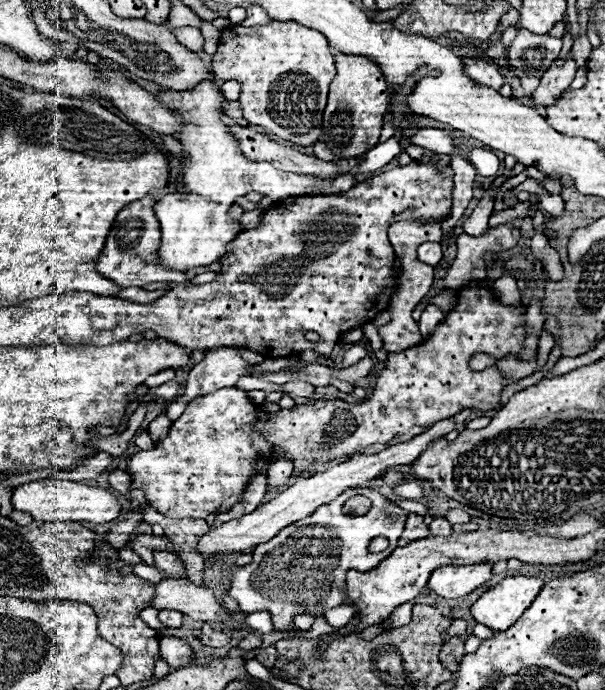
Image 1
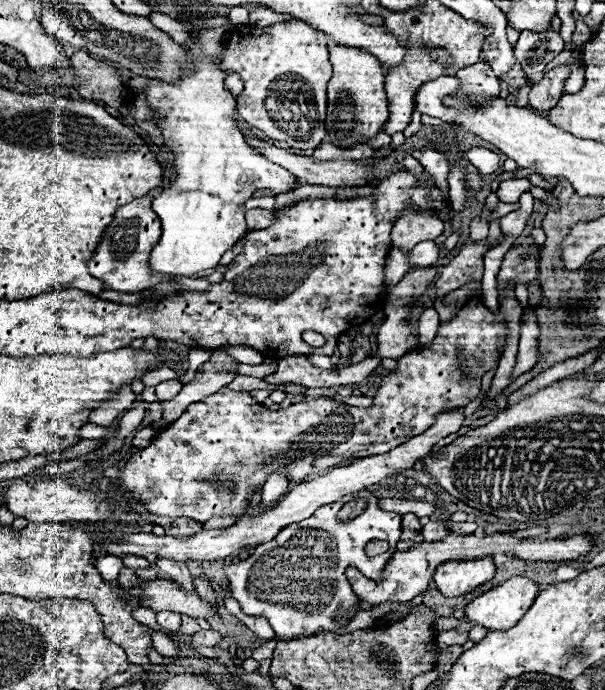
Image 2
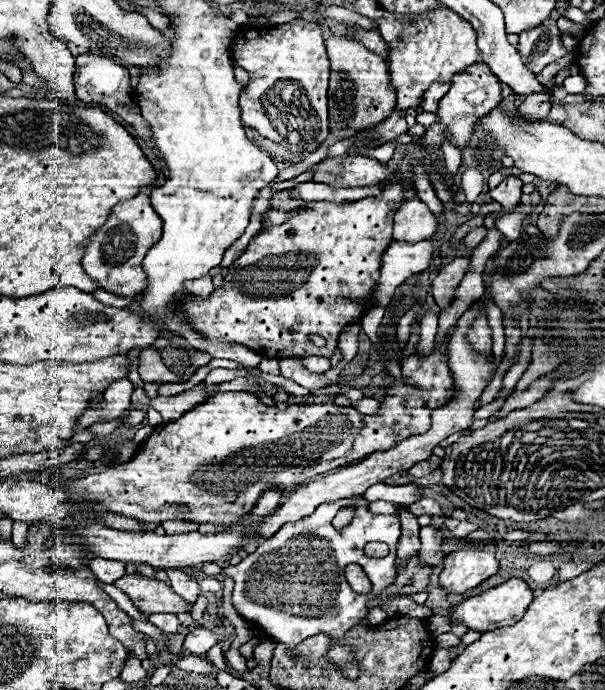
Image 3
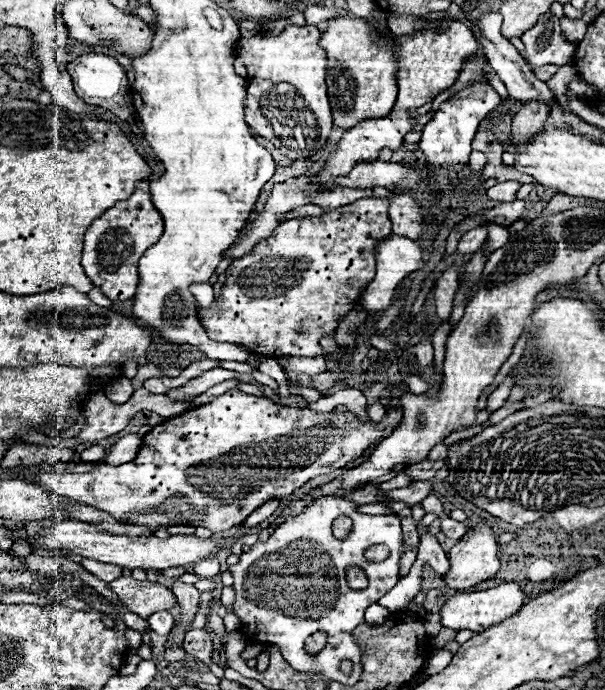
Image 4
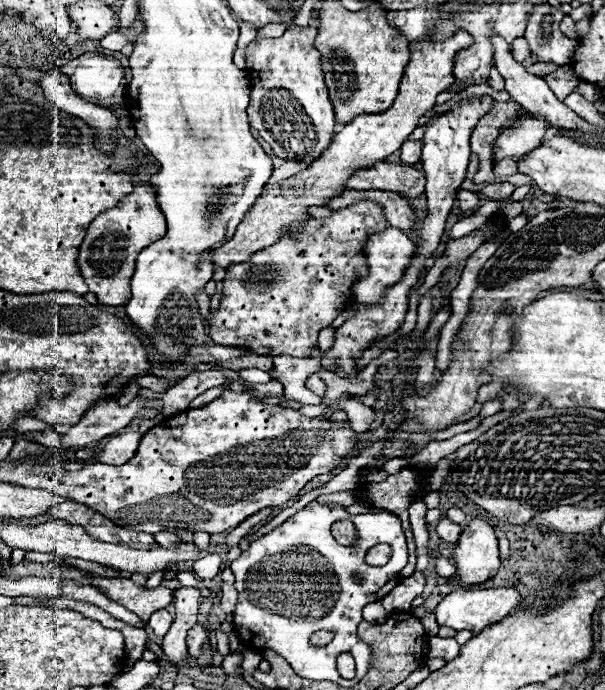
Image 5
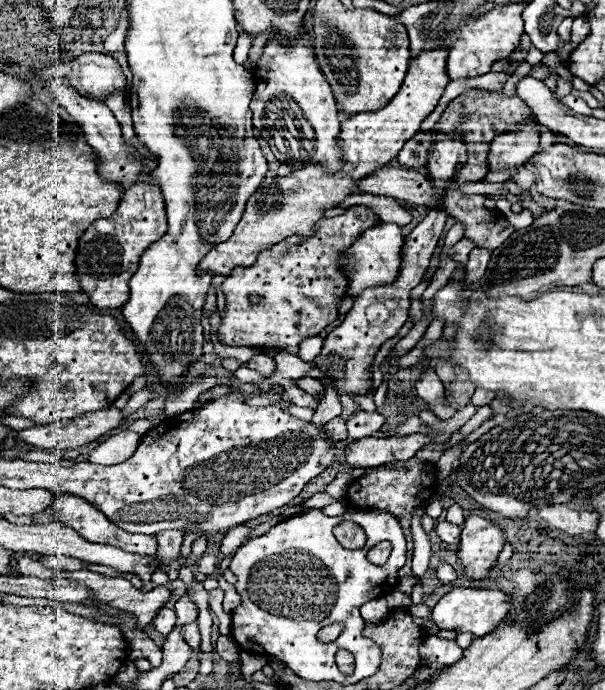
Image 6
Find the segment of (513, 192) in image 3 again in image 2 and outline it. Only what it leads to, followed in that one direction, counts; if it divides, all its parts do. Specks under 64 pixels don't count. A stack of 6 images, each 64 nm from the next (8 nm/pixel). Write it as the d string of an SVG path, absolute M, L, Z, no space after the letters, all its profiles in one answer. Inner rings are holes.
M510 178L510 180L504 180L500 182L500 188L496 190L496 196L500 198L500 202L506 202L506 204L518 204L518 196L522 192L528 192L530 188L530 182L526 178Z

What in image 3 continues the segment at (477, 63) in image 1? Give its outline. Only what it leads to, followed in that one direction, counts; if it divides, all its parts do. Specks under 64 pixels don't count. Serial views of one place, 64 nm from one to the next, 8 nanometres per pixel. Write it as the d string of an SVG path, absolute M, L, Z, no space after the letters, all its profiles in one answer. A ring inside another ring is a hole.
M472 64L468 68L464 68L464 72L456 74L452 78L452 88L448 90L448 94L440 100L438 104L438 122L428 126L428 130L422 136L422 142L428 150L440 150L446 136L450 136L450 142L460 150L468 150L470 148L470 138L474 132L476 122L486 116L492 108L496 108L500 104L502 96L500 96L500 84L498 78L490 72L490 68L486 64Z

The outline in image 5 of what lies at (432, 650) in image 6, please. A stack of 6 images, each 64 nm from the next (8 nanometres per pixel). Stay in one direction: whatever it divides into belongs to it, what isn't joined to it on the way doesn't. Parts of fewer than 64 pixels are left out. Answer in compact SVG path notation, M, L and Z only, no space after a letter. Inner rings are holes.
M432 636L424 644L424 656L428 660L432 660L432 658L444 658L446 662L450 662L452 658L460 656L460 646L458 646L458 642L454 638L438 638L438 636Z

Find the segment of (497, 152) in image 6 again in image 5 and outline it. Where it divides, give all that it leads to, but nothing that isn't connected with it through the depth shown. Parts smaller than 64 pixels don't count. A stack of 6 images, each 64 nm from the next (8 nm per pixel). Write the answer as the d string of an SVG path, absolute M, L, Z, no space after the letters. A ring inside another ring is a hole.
M520 116L510 128L502 132L502 136L494 142L494 160L500 162L504 158L522 158L536 150L536 144L542 142L546 128L544 122L536 116Z

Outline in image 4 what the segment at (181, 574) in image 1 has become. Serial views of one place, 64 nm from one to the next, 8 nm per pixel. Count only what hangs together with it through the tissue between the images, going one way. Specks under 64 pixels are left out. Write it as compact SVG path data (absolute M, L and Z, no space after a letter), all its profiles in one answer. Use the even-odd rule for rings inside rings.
M180 580L174 582L172 586L172 592L176 594L178 598L178 608L180 608L180 618L176 620L172 632L168 634L168 640L166 640L166 648L172 648L172 646L182 646L182 640L184 640L184 634L188 632L194 616L196 616L196 610L198 610L198 602L200 602L200 590L194 588L192 584L184 584Z

